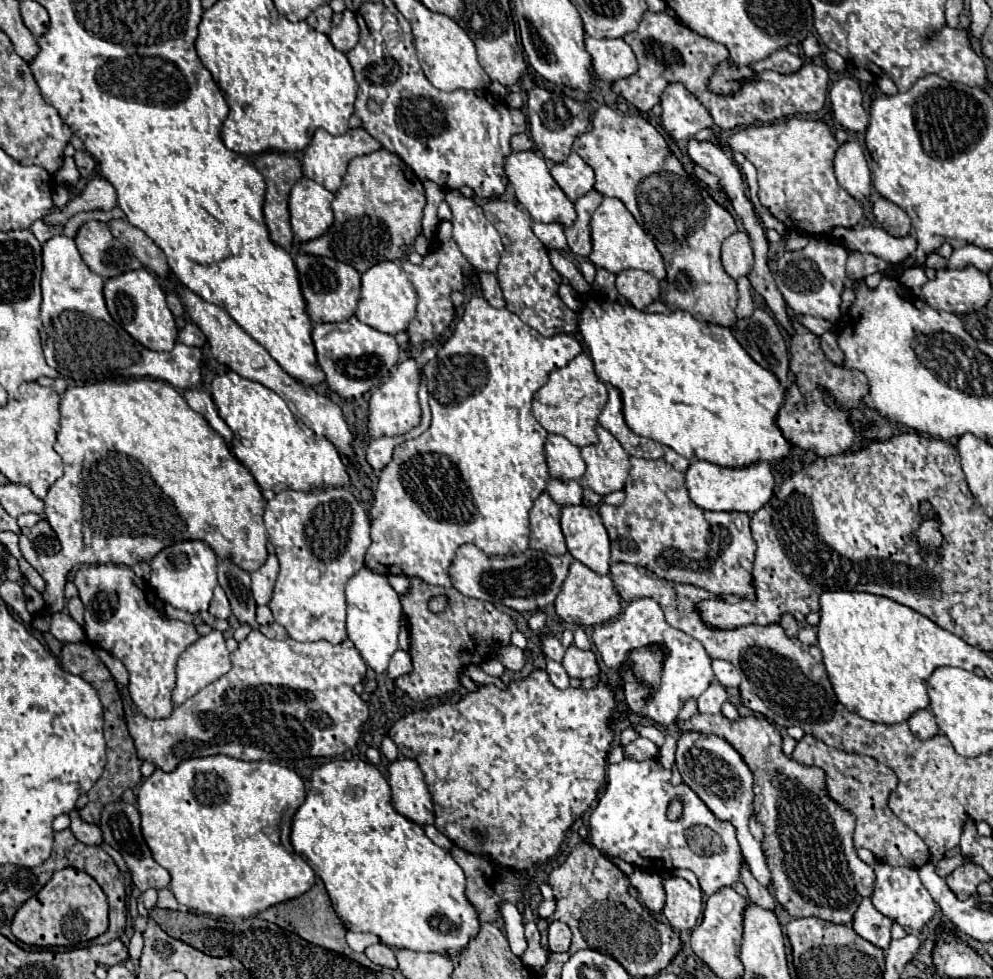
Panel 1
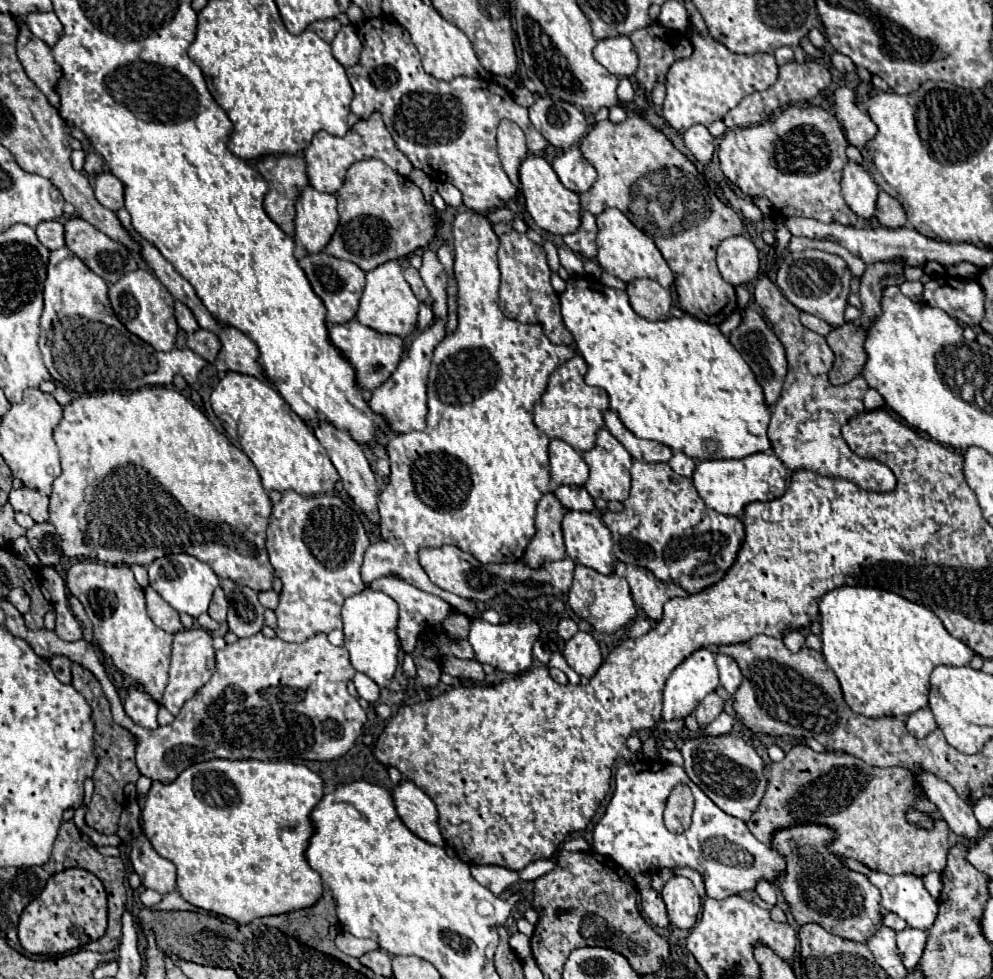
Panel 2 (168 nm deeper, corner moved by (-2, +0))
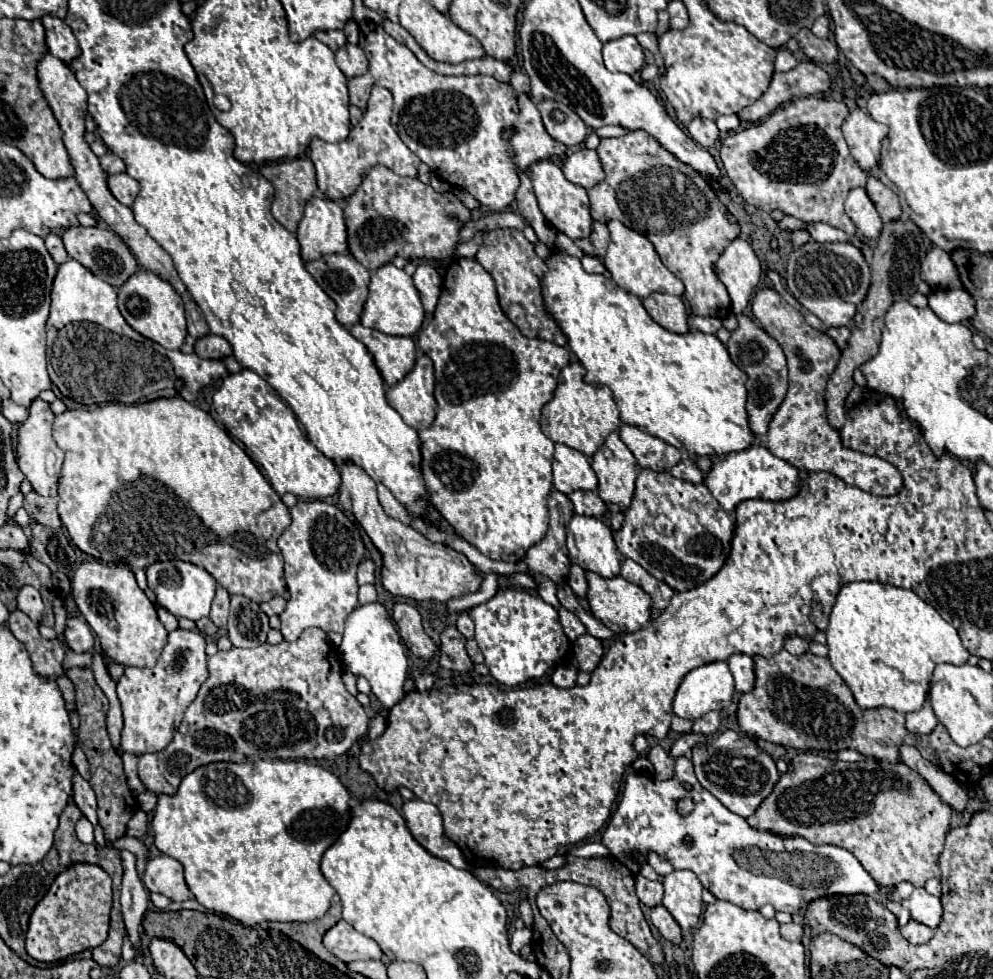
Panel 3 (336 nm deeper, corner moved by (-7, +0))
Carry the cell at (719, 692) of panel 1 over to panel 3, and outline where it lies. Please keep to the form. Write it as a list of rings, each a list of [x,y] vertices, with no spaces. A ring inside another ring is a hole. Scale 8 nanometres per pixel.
[[[707,712],[703,718],[699,718],[699,720],[693,724],[693,732],[713,734],[713,732],[717,732],[719,724],[721,724],[721,714],[719,714],[719,712]]]

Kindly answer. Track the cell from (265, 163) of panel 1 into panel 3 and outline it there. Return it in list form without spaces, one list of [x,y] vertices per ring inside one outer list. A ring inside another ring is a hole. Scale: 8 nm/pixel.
[[[295,158],[275,164],[265,164],[261,174],[273,184],[275,200],[271,214],[289,232],[297,230],[303,216],[305,202],[319,190],[315,182],[315,168],[309,158]]]

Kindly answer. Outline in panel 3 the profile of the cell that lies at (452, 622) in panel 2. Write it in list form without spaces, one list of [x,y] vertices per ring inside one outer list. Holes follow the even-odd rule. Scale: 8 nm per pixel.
[[[447,626],[447,630],[443,630],[441,634],[439,664],[455,672],[471,672],[473,662],[465,652],[465,642],[465,636],[455,626]]]

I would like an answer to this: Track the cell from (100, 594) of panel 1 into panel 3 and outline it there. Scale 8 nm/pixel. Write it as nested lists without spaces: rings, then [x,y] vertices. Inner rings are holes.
[[[101,560],[81,562],[73,572],[71,590],[79,612],[99,636],[101,650],[105,652],[105,656],[125,668],[153,668],[153,664],[157,664],[157,658],[165,648],[169,632],[159,622],[153,604],[137,586],[135,574],[127,564],[105,564]]]

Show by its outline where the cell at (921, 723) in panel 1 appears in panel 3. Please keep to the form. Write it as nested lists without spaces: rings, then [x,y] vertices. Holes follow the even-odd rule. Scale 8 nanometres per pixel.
[[[925,702],[925,706],[921,710],[907,714],[905,726],[913,734],[929,734],[929,732],[933,732],[933,728],[937,726],[937,716],[935,716],[931,704]]]

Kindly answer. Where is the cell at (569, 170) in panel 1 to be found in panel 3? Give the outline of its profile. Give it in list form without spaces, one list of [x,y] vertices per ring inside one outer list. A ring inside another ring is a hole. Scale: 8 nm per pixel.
[[[589,148],[573,152],[567,158],[567,162],[563,164],[563,174],[569,182],[573,182],[577,186],[583,186],[585,190],[599,184],[605,178],[605,172],[601,168],[597,152],[589,150]]]

